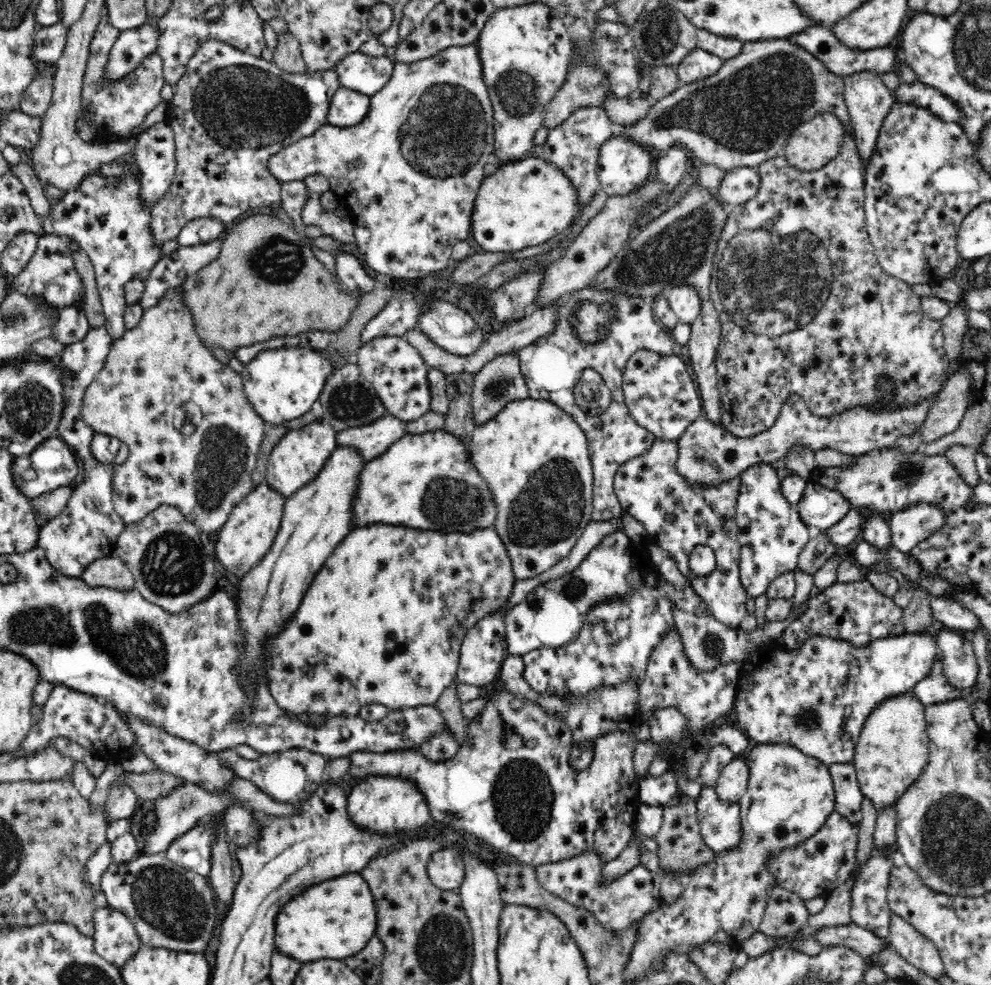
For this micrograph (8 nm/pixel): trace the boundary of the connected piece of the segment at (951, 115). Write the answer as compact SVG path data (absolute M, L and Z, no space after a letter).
M916 81L912 85L901 84L896 92L893 93L898 101L908 101L920 107L928 108L943 121L957 124L964 129L964 111L958 107L950 97L932 88Z

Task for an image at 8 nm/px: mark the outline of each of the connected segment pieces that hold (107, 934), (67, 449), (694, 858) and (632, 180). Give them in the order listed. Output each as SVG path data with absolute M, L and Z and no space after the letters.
M97 909L93 917L95 934L94 949L116 969L124 969L140 948L141 941L136 930L124 914L114 909Z
M59 436L48 438L26 458L30 462L30 474L19 482L14 480L14 485L28 499L38 498L52 490L70 487L81 478L80 460L69 444Z
M675 792L673 797L662 807L663 821L656 836L653 836L661 848L658 857L662 861L662 870L684 869L684 874L688 875L692 869L706 864L713 855L713 850L703 841L700 832L694 797L682 792Z
M628 135L611 136L599 146L599 156L597 158L597 179L599 186L610 196L628 196L634 190L642 188L654 176L655 166L654 156L647 147L636 143Z

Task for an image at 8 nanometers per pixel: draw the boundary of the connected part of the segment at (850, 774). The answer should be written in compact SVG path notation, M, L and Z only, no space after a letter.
M832 764L830 773L836 789L836 811L852 824L862 820L861 804L864 793L858 784L857 772L853 764Z

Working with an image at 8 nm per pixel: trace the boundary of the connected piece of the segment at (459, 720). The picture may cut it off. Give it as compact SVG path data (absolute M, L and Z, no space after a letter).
M458 681L450 684L432 706L438 711L438 714L444 720L444 724L454 732L458 743L461 745L465 738L465 730L469 721L462 718L460 712L461 703L458 701L456 692L457 685Z

